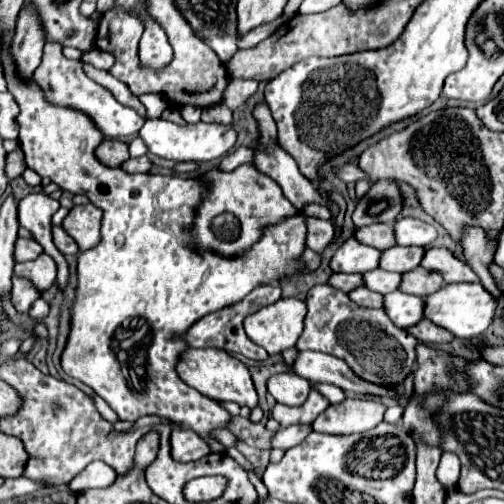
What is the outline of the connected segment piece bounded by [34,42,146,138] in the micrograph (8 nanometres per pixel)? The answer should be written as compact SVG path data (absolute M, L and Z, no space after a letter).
M46 42L42 62L36 68L36 72L34 72L34 80L40 84L40 88L48 96L48 102L52 102L56 106L78 108L78 110L84 110L88 116L92 116L92 120L100 126L100 130L104 132L106 138L134 136L134 134L140 132L140 128L146 122L142 116L136 114L136 110L132 110L128 106L122 106L104 86L100 86L94 80L90 80L84 74L84 68L82 68L80 60L64 58L62 44L58 44L58 42Z

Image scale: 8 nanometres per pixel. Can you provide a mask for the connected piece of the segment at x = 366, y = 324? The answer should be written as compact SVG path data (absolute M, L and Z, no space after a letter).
M314 286L308 292L306 306L308 314L304 318L304 332L300 334L296 344L298 350L316 350L342 358L360 378L382 386L398 386L412 372L418 340L408 330L394 326L384 310L368 310L356 306L348 298L348 294L332 286Z

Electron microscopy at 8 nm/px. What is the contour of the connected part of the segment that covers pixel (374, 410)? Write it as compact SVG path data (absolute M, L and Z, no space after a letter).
M346 398L340 404L330 404L314 422L314 432L322 434L356 434L366 432L382 422L384 406L374 400Z

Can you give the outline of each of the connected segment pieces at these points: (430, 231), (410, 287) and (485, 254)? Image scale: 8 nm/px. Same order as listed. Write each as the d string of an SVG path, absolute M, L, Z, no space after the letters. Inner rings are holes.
M402 218L396 224L396 240L400 246L428 248L436 240L436 228L416 218Z
M418 266L416 270L412 270L408 274L402 274L402 278L404 278L404 282L402 282L400 290L408 292L408 294L422 296L422 298L426 298L428 294L438 292L440 286L444 286L444 280L442 280L440 274L428 272L422 266ZM436 282L438 282L438 288L436 288Z
M468 228L464 230L462 248L470 268L480 276L480 282L484 284L484 288L496 298L500 298L500 290L496 290L496 284L492 282L492 276L488 272L488 264L492 262L496 240L488 240L480 228Z

